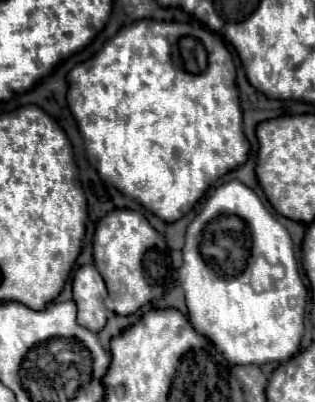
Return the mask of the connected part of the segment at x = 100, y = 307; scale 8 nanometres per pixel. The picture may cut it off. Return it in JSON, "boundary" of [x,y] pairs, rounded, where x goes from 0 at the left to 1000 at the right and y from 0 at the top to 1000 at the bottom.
{"boundary":[[[267,659],[241,674],[235,699],[235,749],[248,759],[248,803],[292,828],[311,828],[343,794],[330,744],[343,739],[330,694],[298,659]]]}

